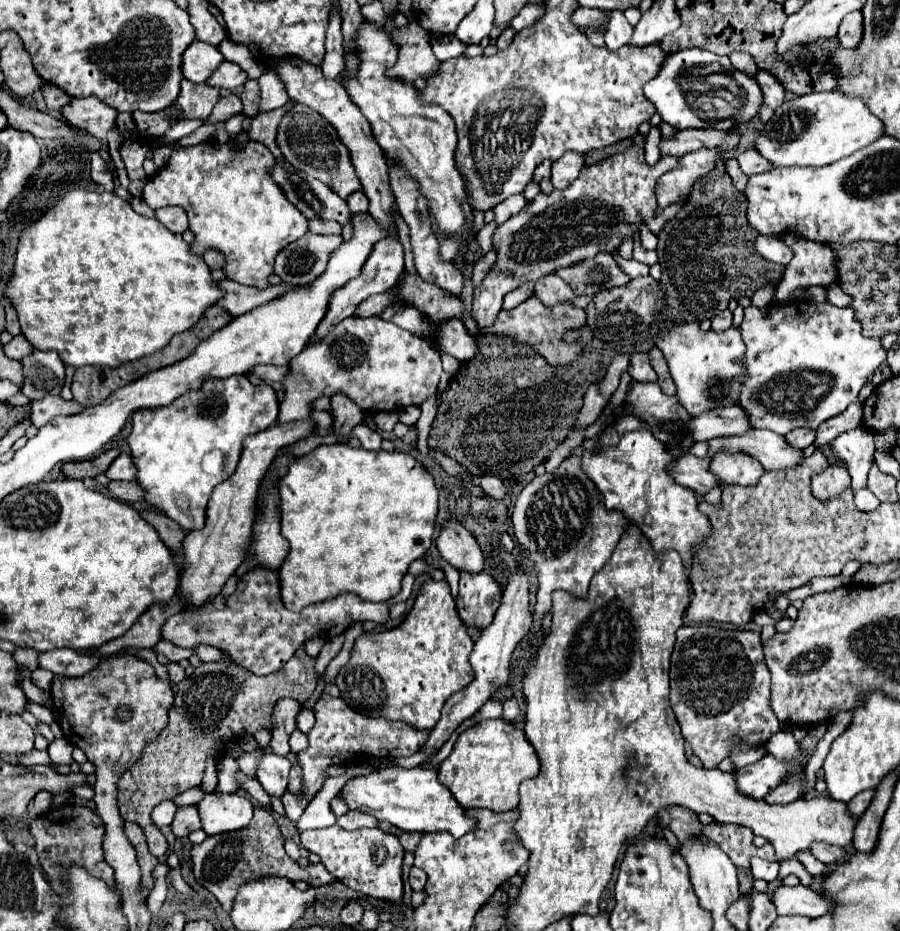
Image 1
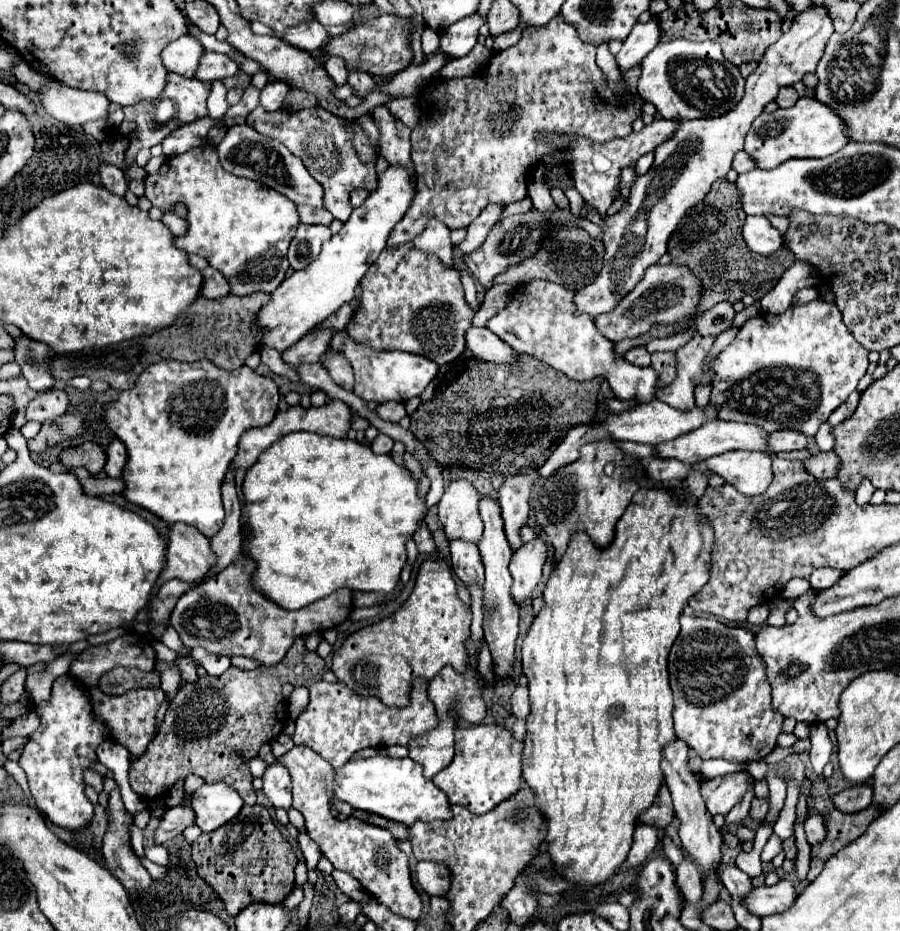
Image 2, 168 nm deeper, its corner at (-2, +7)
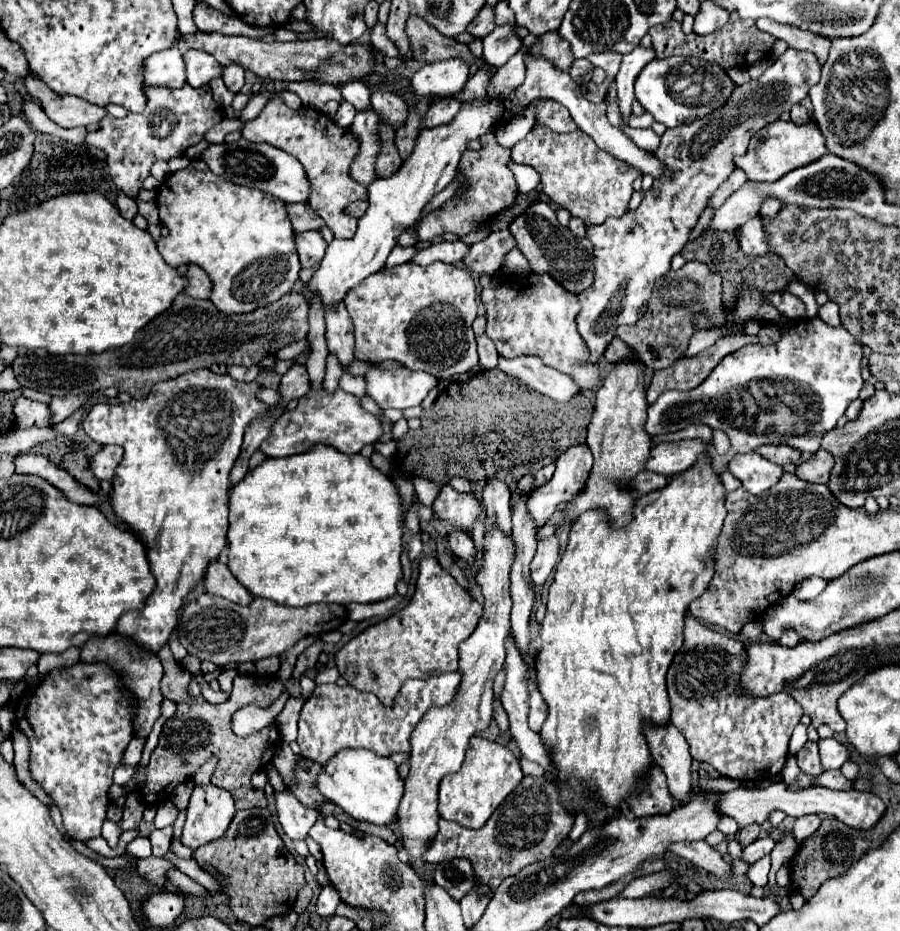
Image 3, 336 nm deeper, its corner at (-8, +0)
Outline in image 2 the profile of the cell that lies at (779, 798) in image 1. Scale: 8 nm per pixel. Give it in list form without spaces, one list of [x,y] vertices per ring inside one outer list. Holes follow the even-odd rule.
[[[755,798],[749,812],[751,812],[751,818],[753,818],[753,820],[763,820],[765,814],[767,814],[767,810],[769,810],[769,800],[759,800],[759,798]]]

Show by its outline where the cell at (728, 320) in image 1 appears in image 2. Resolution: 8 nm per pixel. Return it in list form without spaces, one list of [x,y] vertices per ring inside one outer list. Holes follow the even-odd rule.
[[[655,264],[647,268],[645,278],[641,284],[631,290],[615,312],[597,316],[595,326],[603,336],[611,342],[619,342],[623,338],[635,338],[645,334],[653,324],[667,324],[667,326],[687,326],[695,330],[695,336],[717,336],[731,326],[735,310],[729,302],[719,302],[713,308],[699,312],[699,302],[703,294],[703,284],[699,276],[681,264]]]

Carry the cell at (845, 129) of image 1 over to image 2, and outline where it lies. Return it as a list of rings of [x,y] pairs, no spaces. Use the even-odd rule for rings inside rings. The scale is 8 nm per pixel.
[[[801,98],[791,108],[779,108],[771,114],[761,114],[747,138],[745,138],[745,152],[757,162],[757,168],[771,170],[785,160],[791,158],[825,158],[831,156],[831,152],[841,150],[849,140],[843,136],[843,122],[839,122],[839,116],[825,104],[819,104],[815,98]]]

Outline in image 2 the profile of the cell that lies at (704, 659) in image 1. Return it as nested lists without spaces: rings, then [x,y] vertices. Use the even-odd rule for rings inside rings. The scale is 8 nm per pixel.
[[[681,616],[681,632],[669,652],[669,682],[671,690],[675,696],[675,710],[673,710],[673,720],[675,720],[675,736],[683,742],[687,742],[689,748],[693,748],[703,760],[709,758],[723,758],[729,762],[737,764],[751,764],[751,760],[763,760],[777,744],[777,736],[783,732],[783,716],[771,708],[771,686],[767,684],[767,676],[763,670],[763,662],[759,660],[759,654],[755,652],[755,634],[747,628],[731,628],[725,626],[723,622],[717,622],[715,618],[709,616]]]

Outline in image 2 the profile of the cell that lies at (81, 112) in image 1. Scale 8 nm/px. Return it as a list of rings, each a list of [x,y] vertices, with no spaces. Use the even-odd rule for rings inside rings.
[[[51,80],[37,90],[37,96],[49,116],[69,126],[107,118],[109,114],[109,100],[105,94],[77,90],[57,80]]]

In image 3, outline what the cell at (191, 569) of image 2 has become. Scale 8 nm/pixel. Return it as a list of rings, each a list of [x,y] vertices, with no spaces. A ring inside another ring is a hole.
[[[219,559],[209,563],[203,577],[203,585],[207,593],[221,595],[233,603],[249,603],[253,599],[253,595],[237,581],[237,577],[229,571],[229,567]]]

